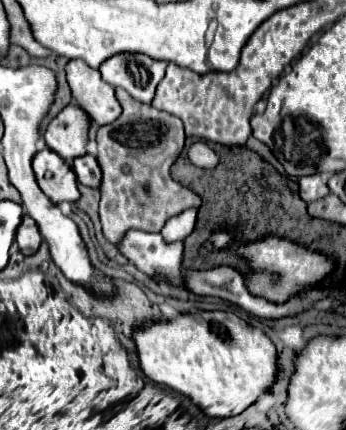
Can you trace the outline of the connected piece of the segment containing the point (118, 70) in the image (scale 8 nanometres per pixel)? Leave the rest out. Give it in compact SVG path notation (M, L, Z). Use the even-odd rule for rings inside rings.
M119 54L119 56L113 56L109 60L105 60L101 64L101 76L107 84L111 86L121 86L125 88L135 100L139 102L145 102L149 104L155 96L155 90L157 90L157 84L163 80L165 76L165 68L167 68L167 62L159 62L159 60L151 60L149 56L143 56L143 54Z

